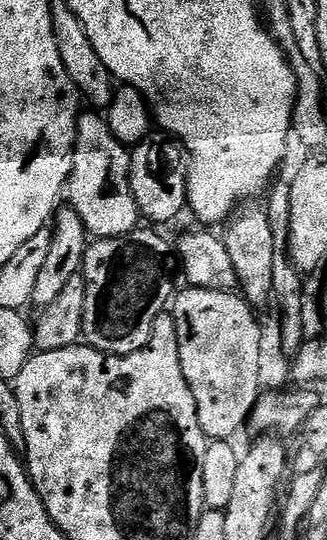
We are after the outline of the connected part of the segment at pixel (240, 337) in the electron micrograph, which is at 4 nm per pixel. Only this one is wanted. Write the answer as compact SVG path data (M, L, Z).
M199 287L184 289L173 298L181 372L185 372L197 404L197 420L208 439L231 440L242 426L248 425L261 393L258 382L261 322L255 319L256 311L247 299L238 293Z

